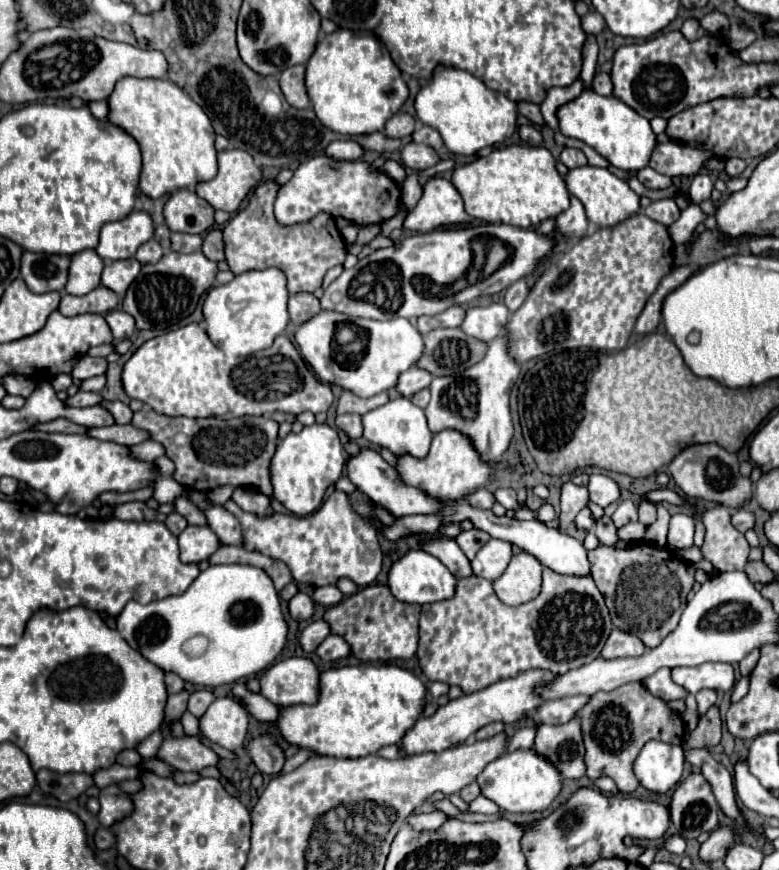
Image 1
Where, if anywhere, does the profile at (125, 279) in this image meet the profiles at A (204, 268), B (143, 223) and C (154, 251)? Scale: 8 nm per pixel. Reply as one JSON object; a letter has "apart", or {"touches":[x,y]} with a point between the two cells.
{"A":{"touches":[132,281]},"B":{"touches":[119,259]},"C":{"touches":[138,260]}}

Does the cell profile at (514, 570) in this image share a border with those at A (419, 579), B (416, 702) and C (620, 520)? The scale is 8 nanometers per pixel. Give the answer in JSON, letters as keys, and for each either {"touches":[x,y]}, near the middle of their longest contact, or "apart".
{"A":"apart","B":"apart","C":"apart"}

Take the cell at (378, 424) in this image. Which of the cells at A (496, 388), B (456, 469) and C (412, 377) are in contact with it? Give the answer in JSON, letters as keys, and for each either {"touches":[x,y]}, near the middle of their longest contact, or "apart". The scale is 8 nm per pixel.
{"A":{"touches":[427,422]},"B":{"touches":[417,457]},"C":{"touches":[404,396]}}

